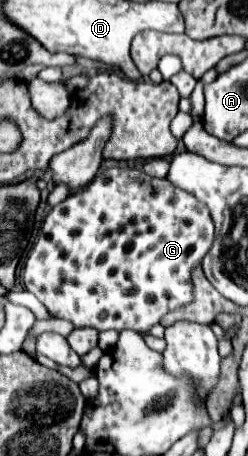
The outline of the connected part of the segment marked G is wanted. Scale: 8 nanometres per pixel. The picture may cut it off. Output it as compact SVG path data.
M111 168L111 170L101 170L91 184L87 184L85 188L75 190L73 194L69 194L63 202L59 202L45 218L43 226L41 226L41 234L35 242L35 246L31 248L31 252L27 254L25 266L23 266L23 286L33 292L43 304L45 308L57 316L57 318L65 318L69 322L73 322L75 328L83 328L83 326L93 326L99 332L103 330L137 330L137 332L145 332L149 330L153 324L157 324L161 320L161 316L165 316L167 312L171 312L173 308L179 308L183 304L187 304L193 296L193 284L191 284L191 268L195 268L197 264L201 264L205 252L209 252L211 244L215 238L215 228L213 228L213 220L207 212L207 208L197 202L197 198L189 196L185 190L177 190L173 188L173 184L169 184L169 180L161 180L161 178L151 178L147 176L143 170L139 168Z

